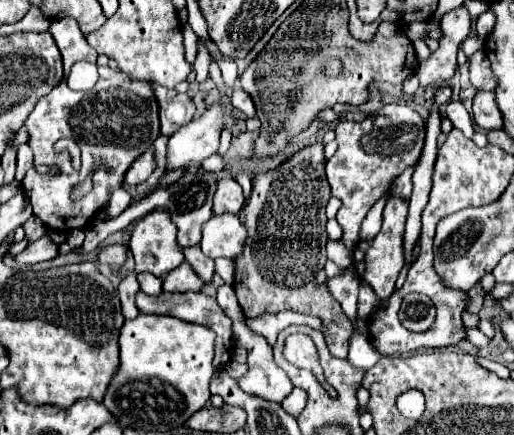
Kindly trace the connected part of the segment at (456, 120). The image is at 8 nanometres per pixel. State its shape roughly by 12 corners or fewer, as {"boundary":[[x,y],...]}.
{"boundary":[[459,100],[447,104],[447,118],[467,138],[473,136],[471,116]]}

